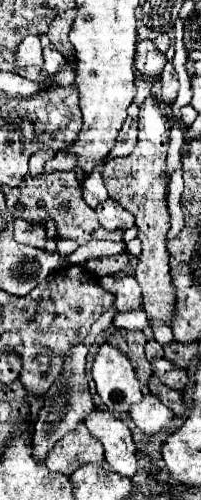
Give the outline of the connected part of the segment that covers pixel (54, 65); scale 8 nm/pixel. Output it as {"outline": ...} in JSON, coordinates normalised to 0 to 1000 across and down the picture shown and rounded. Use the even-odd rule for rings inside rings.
{"outline":[[[219,96],[219,140],[239,148],[279,148],[299,140],[378,140],[378,124],[338,124],[299,104]]]}

